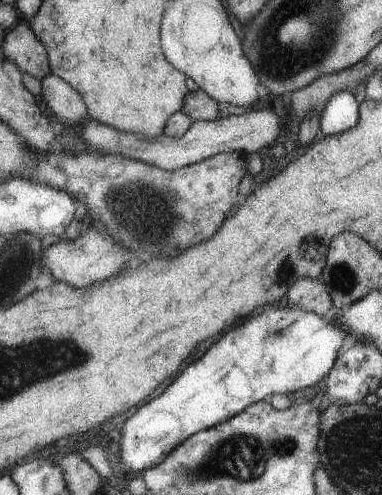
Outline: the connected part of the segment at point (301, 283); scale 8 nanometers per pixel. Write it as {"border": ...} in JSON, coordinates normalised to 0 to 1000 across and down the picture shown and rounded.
{"border":[[[783,562],[762,576],[757,592],[741,610],[767,624],[856,638],[872,628],[869,608],[853,580],[835,564]]]}

